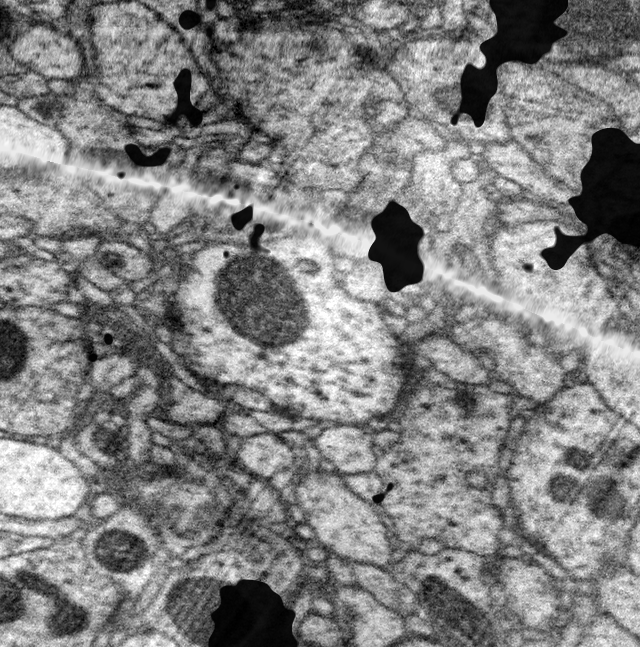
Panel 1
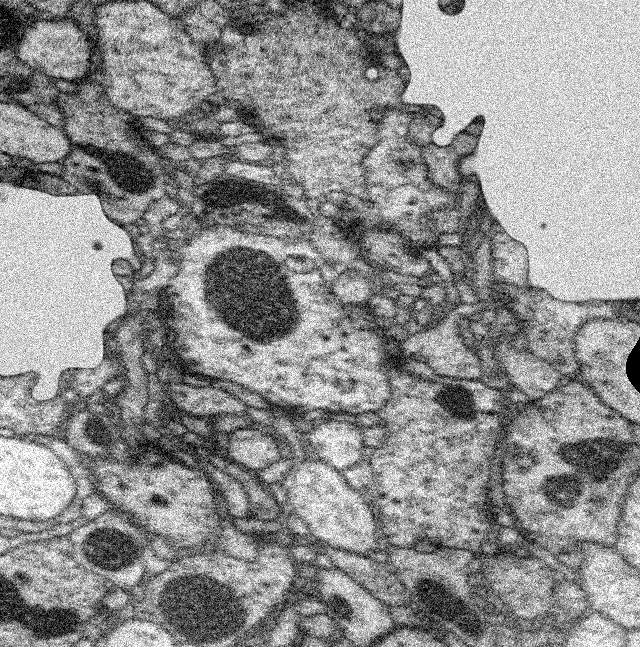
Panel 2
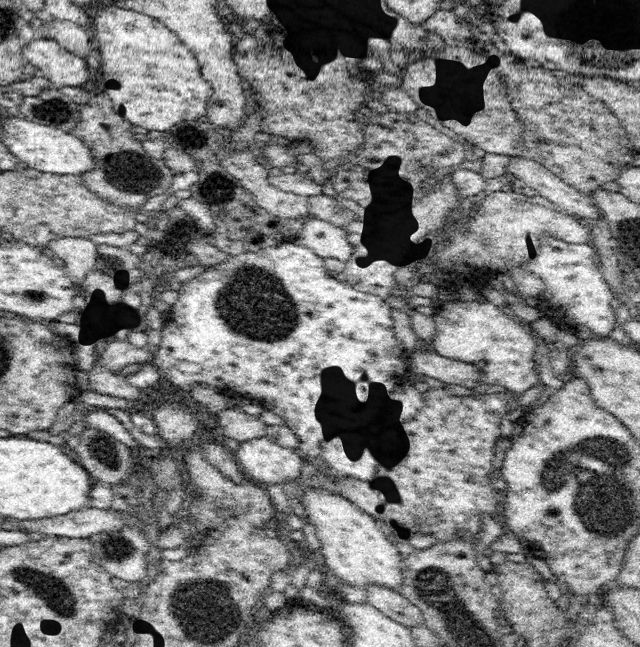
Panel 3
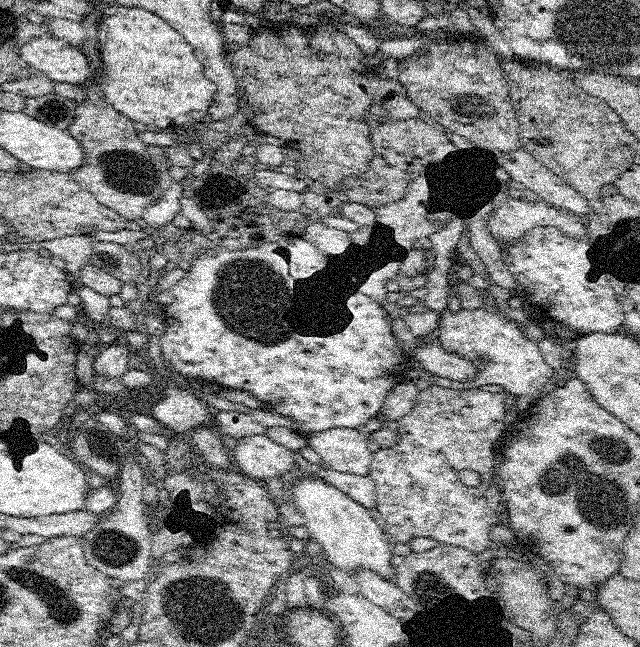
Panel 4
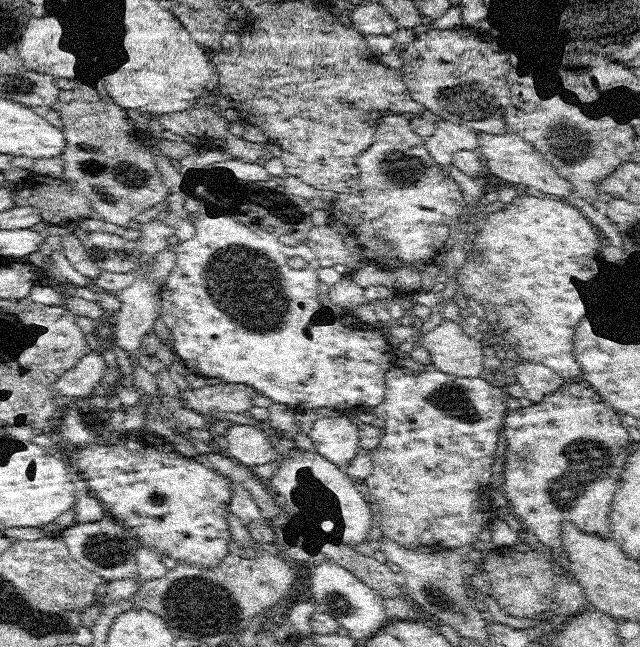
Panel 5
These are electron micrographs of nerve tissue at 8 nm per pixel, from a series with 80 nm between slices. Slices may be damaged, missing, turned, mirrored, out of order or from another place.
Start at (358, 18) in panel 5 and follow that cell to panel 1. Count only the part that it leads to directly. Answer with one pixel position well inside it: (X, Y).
(380, 14)

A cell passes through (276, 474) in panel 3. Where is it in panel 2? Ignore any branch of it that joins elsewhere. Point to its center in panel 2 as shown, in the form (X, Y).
(250, 448)

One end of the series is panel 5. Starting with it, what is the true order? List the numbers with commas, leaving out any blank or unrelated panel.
5, 2, 1, 4, 3

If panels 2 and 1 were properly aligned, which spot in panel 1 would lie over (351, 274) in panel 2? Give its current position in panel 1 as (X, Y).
(358, 276)

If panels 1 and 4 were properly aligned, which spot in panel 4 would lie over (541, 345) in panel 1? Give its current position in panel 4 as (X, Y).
(533, 344)

